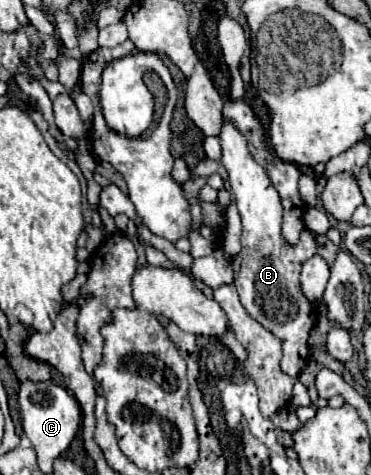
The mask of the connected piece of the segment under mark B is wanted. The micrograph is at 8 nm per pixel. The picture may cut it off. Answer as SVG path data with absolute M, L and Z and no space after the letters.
M233 122L221 124L221 162L229 172L231 192L243 220L243 250L231 260L235 272L235 288L245 310L283 340L283 372L297 376L309 362L309 332L315 324L315 304L309 302L299 284L299 272L307 258L317 254L315 234L305 230L295 246L287 244L281 236L283 206L281 198L271 184L267 172L253 160L247 138Z

